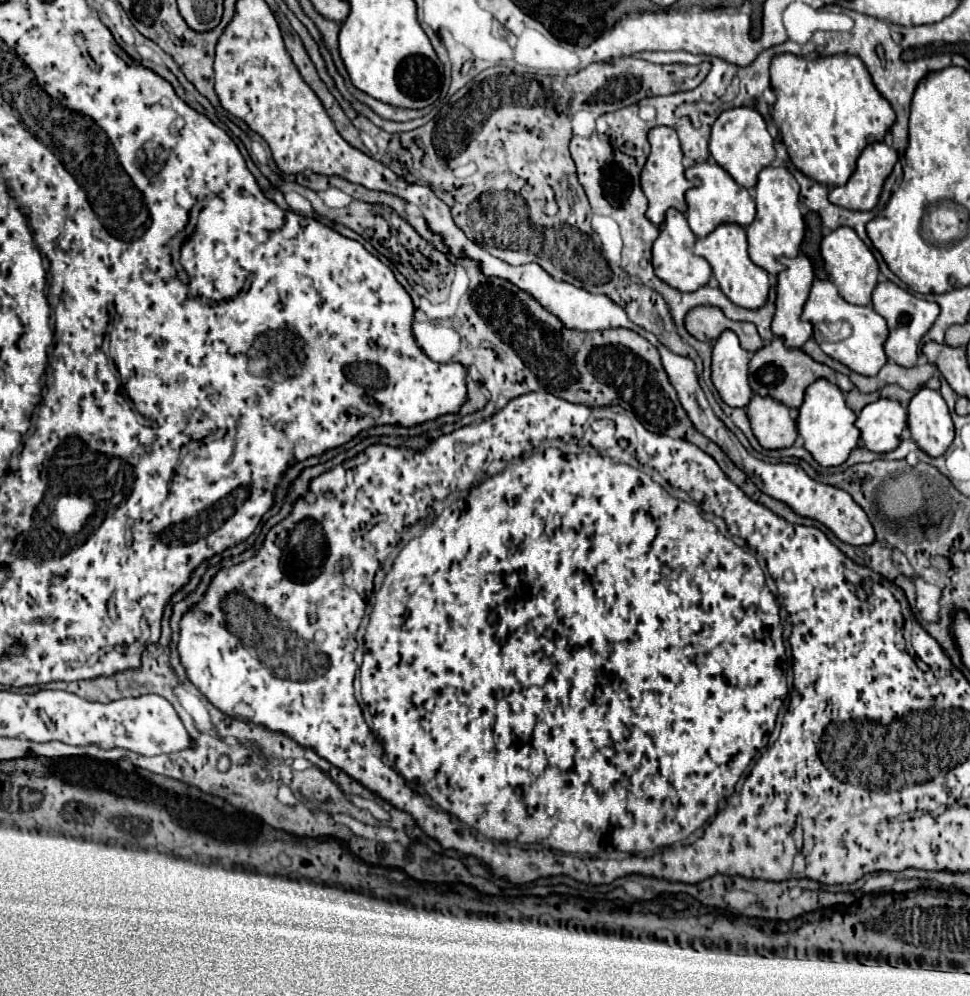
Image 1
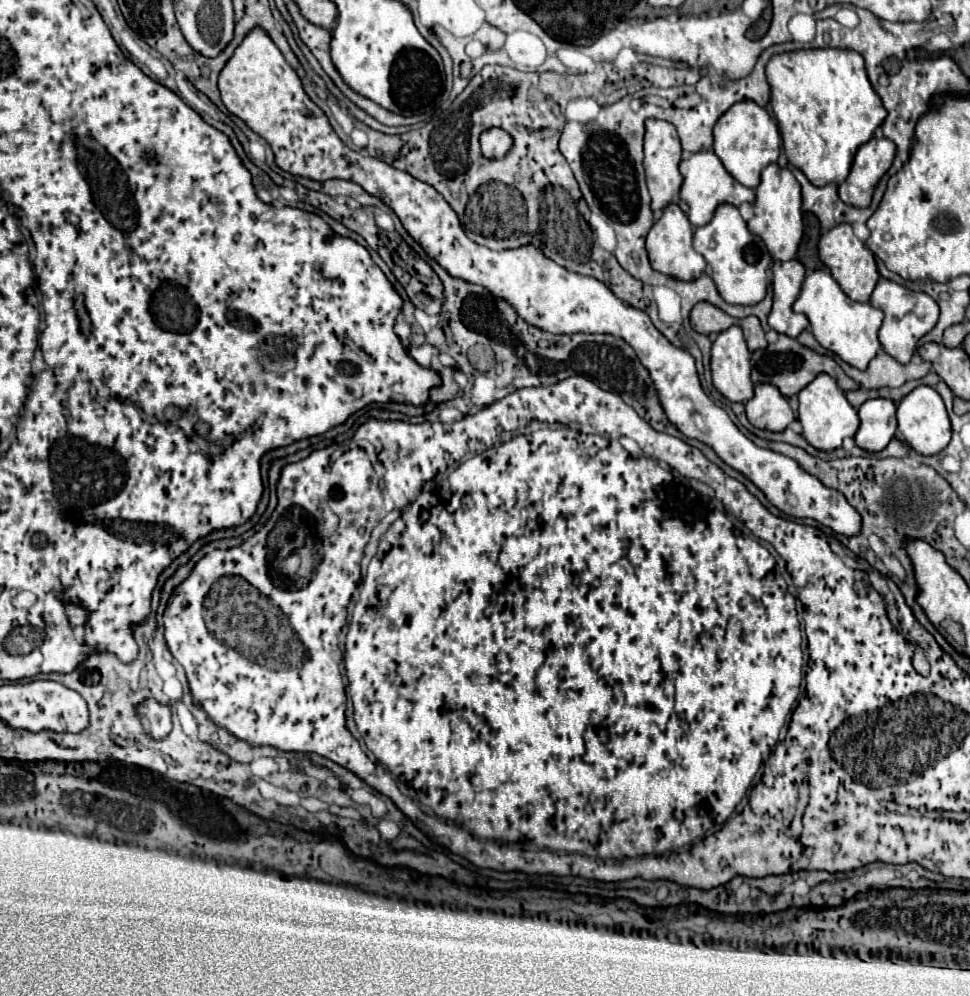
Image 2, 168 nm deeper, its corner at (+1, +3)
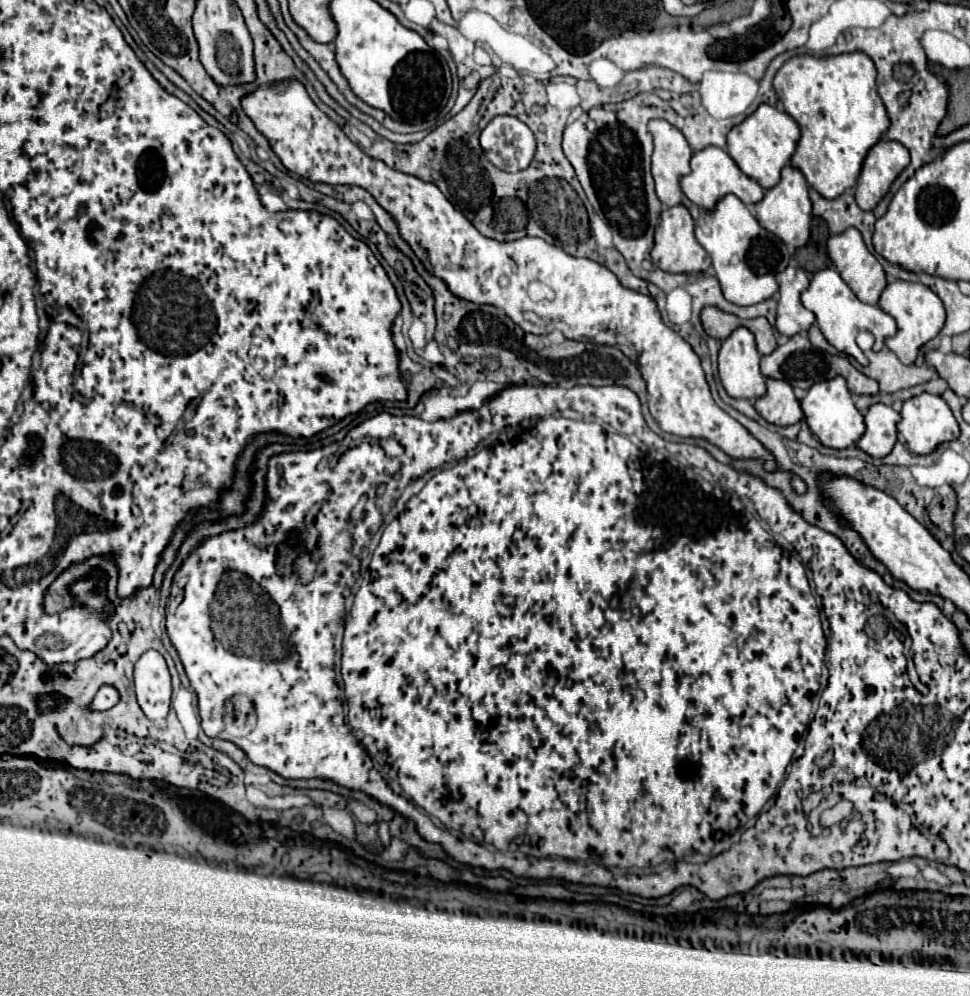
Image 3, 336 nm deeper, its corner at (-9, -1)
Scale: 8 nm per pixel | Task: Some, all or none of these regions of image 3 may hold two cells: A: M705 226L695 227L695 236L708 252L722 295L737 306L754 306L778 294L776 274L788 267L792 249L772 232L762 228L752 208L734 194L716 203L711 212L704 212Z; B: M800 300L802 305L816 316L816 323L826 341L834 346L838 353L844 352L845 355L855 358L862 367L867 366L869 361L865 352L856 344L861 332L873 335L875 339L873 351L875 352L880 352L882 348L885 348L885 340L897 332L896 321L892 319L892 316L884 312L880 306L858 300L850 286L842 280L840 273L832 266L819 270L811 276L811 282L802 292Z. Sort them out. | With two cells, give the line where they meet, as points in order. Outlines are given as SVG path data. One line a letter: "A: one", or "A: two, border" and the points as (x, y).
A: one
B: one

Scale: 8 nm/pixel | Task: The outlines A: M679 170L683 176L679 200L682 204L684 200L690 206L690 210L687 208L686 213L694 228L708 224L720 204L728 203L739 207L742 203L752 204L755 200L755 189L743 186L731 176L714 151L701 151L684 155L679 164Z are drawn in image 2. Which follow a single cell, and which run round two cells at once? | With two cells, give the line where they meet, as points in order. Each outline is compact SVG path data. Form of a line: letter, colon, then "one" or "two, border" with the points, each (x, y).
A: one

